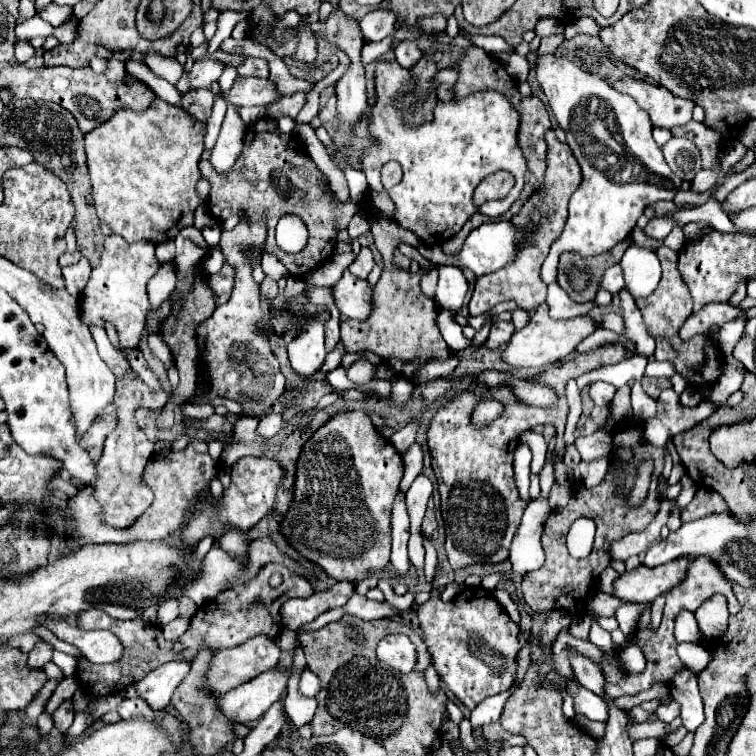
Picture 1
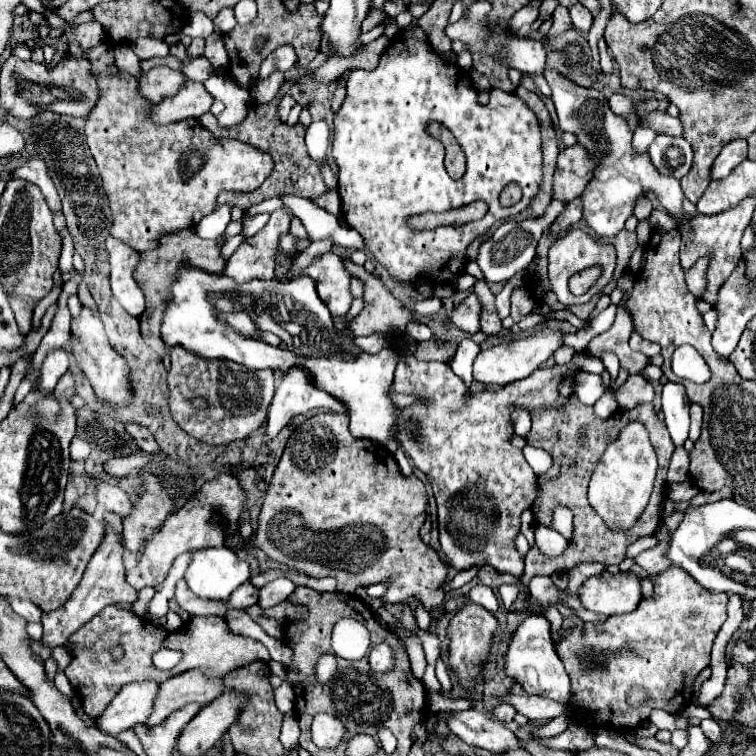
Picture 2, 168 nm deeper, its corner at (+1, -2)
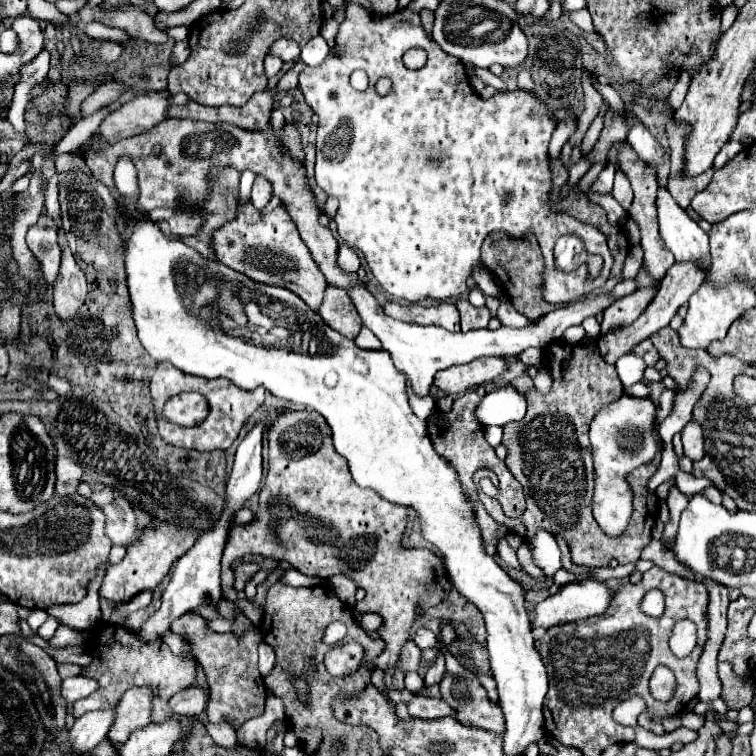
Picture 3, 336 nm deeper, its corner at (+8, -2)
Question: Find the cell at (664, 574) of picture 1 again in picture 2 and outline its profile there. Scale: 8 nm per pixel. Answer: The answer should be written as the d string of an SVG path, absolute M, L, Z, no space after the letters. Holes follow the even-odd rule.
M603 572L599 576L589 578L581 586L579 594L587 610L605 616L625 614L635 610L637 604L643 600L641 576L635 572L619 572L619 574Z

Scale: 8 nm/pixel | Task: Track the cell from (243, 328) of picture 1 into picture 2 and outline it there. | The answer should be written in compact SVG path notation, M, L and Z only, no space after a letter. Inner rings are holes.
M175 346L171 350L171 370L167 380L173 418L185 432L209 444L241 440L261 428L267 420L267 410L275 394L271 370L247 370L247 366L237 366L237 362L223 360L203 362L201 358L195 358L195 354L187 354L183 346ZM193 398L203 398L207 402L205 410L195 410Z

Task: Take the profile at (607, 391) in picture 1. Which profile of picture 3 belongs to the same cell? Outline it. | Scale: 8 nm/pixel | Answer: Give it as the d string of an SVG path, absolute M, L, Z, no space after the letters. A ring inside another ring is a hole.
M622 394L616 402L604 406L596 414L596 420L592 420L590 424L592 456L596 462L596 486L594 486L592 510L594 510L594 520L608 536L622 534L632 514L632 492L626 482L626 474L642 464L650 464L656 458L656 454L662 450L662 440L658 438L656 411L657 406L650 398L634 398Z

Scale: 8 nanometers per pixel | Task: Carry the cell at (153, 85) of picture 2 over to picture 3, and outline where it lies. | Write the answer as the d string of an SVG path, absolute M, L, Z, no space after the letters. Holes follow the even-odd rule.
M106 82L102 86L98 86L82 104L80 104L80 110L84 116L90 116L94 112L98 112L102 106L108 106L112 104L114 100L120 98L120 94L124 92L124 86L120 82Z

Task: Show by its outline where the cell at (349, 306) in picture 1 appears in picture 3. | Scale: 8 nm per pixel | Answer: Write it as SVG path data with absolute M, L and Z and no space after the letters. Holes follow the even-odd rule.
M238 198L238 210L236 210L234 220L212 234L212 250L214 250L214 256L216 256L218 262L222 262L224 266L230 266L232 270L236 270L244 276L248 276L250 280L260 282L260 284L288 288L296 296L300 296L312 310L320 308L322 296L324 296L324 290L326 290L326 278L320 272L320 268L316 266L316 262L312 260L308 246L298 236L296 224L292 222L292 218L288 216L288 212L282 206L270 210L270 212L264 212L264 210L256 210L252 206L252 202L240 204L240 198Z

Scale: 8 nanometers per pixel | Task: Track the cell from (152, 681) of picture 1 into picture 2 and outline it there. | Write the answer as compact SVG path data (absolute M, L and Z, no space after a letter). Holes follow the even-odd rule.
M143 680L131 682L121 688L115 700L107 706L107 710L99 718L99 728L111 736L133 728L139 722L147 720L151 714L151 706L155 702L155 694L159 694L159 682Z

